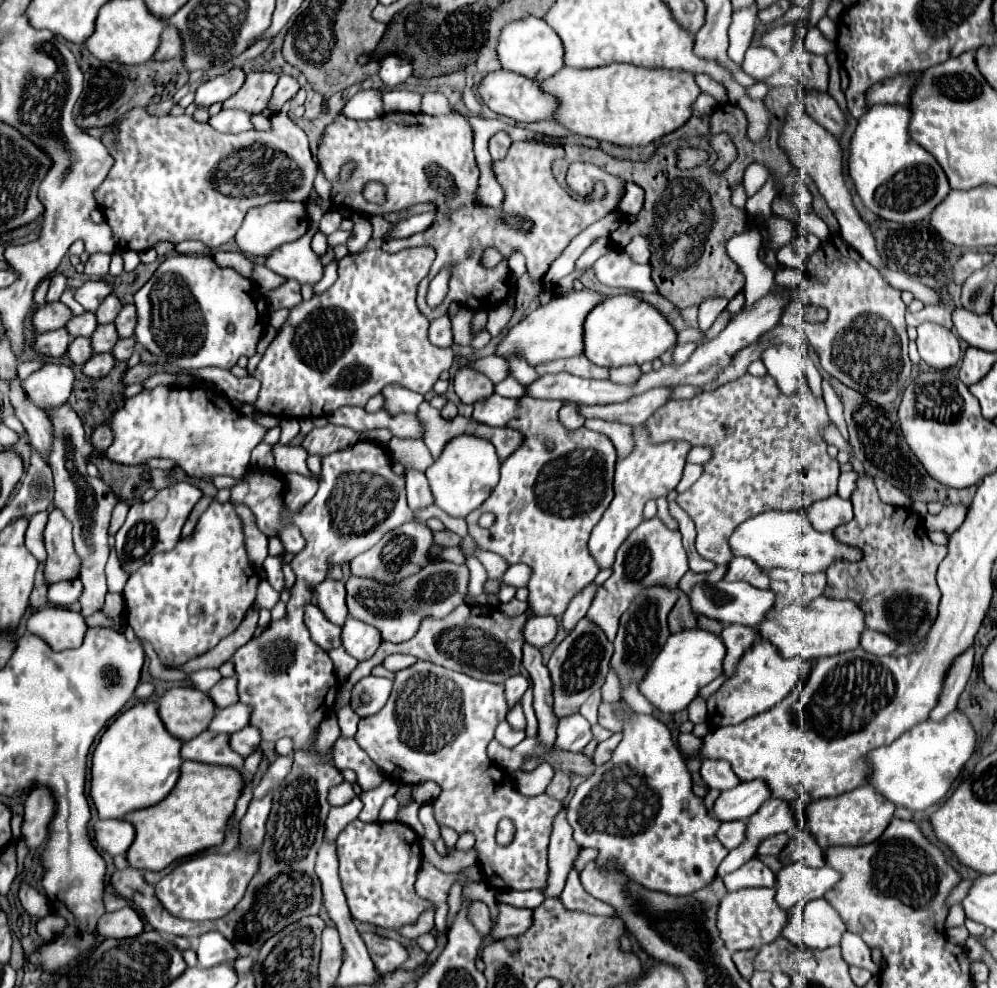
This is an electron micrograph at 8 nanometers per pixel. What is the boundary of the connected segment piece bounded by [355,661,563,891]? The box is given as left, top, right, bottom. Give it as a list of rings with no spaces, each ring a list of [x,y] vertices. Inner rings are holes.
[[[417,661],[413,667],[395,673],[393,693],[387,705],[371,719],[359,721],[355,739],[383,769],[387,779],[407,785],[431,779],[441,785],[443,791],[433,802],[435,821],[457,833],[475,833],[479,865],[487,877],[487,885],[499,891],[541,889],[549,871],[547,845],[553,831],[553,819],[563,809],[563,803],[549,795],[525,797],[517,793],[507,773],[501,771],[501,779],[493,779],[493,775],[485,775],[485,767],[477,767],[477,751],[487,751],[495,727],[505,715],[507,699],[503,685],[477,681],[469,675]],[[409,703],[413,703],[413,741],[409,731]],[[503,817],[511,819],[515,825],[515,838],[507,847],[497,845],[495,841],[495,829]]]

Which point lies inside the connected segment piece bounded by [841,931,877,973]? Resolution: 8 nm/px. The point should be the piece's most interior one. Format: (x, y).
(855, 952)

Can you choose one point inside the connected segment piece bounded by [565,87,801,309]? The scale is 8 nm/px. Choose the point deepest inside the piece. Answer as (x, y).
(701, 199)

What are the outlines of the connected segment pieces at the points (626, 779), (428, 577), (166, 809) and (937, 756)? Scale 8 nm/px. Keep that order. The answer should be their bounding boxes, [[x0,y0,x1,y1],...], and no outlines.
[[567,713,727,895],[347,563,469,643],[125,761,247,871],[869,709,977,811]]

